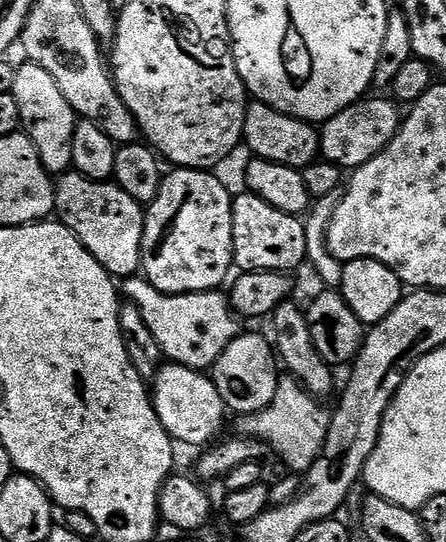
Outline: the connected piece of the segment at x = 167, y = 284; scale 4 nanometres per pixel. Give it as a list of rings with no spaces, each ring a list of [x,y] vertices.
[[[172,168],[163,178],[161,191],[157,195],[157,199],[153,199],[150,205],[146,206],[141,273],[150,285],[157,287],[157,291],[161,291],[162,293],[210,293],[218,290],[220,288],[219,284],[221,284],[230,273],[230,277],[232,276],[233,262],[235,259],[235,252],[233,251],[233,211],[231,210],[233,193],[230,193],[230,191],[214,177],[215,175],[214,172],[201,169]]]

